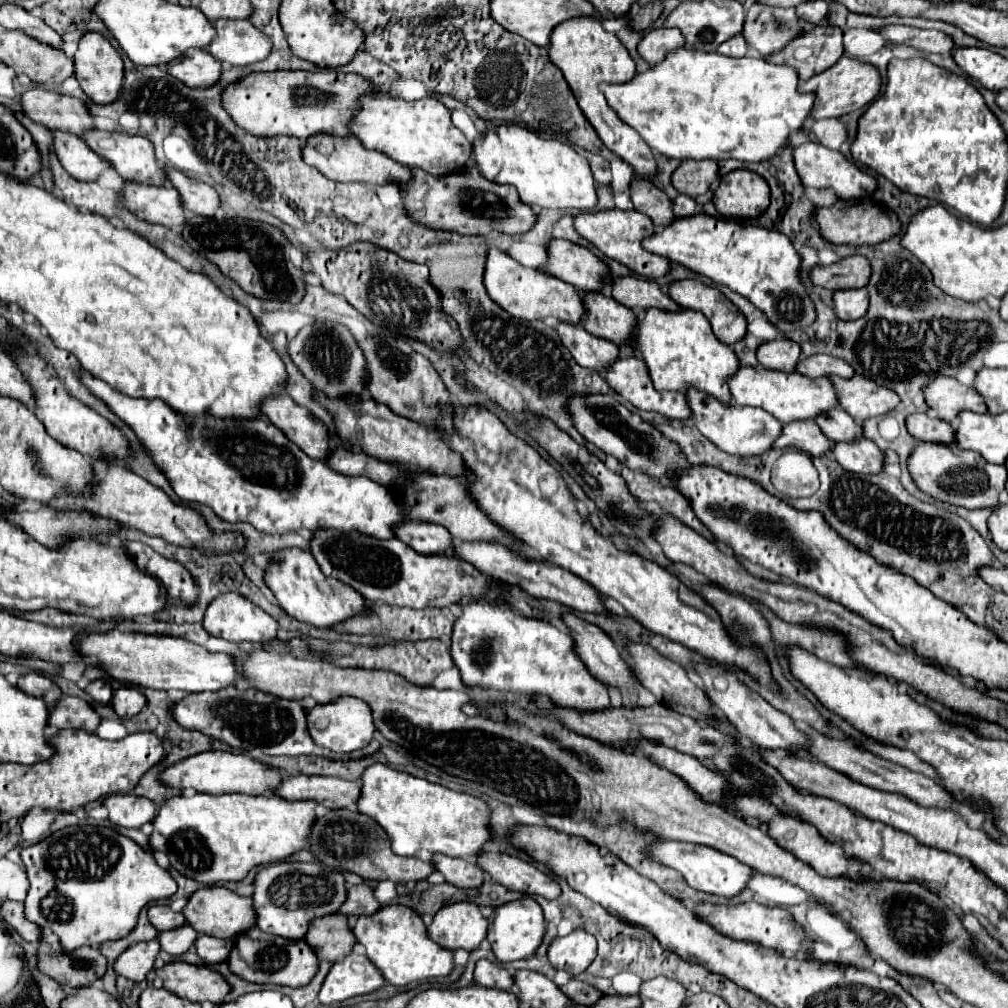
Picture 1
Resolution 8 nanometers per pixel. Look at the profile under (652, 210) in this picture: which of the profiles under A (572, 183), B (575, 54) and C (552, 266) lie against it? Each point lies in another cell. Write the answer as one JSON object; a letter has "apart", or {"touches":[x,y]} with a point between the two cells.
{"A":"apart","B":{"touches":[641,176]},"C":"apart"}

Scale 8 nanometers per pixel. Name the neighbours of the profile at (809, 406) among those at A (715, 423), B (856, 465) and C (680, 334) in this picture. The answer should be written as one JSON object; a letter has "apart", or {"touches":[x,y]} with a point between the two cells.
{"A":{"touches":[760,408]},"B":"apart","C":{"touches":[728,385]}}

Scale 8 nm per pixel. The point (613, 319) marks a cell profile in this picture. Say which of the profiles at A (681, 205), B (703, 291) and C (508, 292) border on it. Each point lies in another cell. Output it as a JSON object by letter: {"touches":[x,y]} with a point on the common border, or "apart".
{"A":"apart","B":"apart","C":{"touches":[583,307]}}

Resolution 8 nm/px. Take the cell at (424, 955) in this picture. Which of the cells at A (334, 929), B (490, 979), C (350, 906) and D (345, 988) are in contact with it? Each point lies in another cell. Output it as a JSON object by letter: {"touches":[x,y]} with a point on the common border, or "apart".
{"A":{"touches":[352,931]},"B":"apart","C":{"touches":[366,914]},"D":{"touches":[376,968]}}

